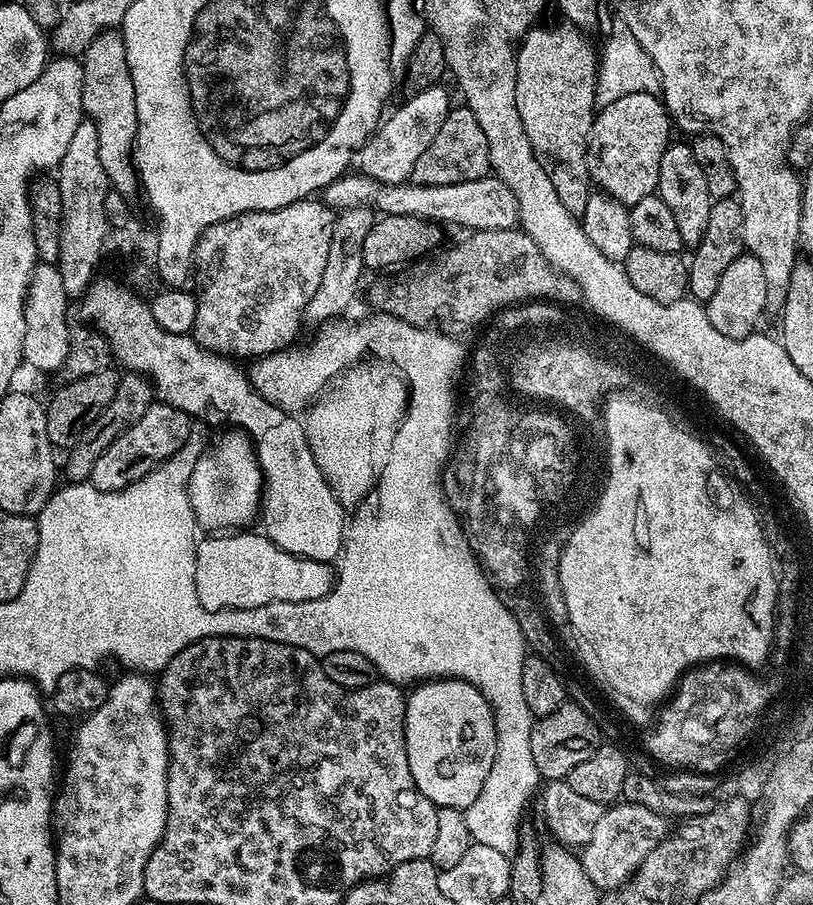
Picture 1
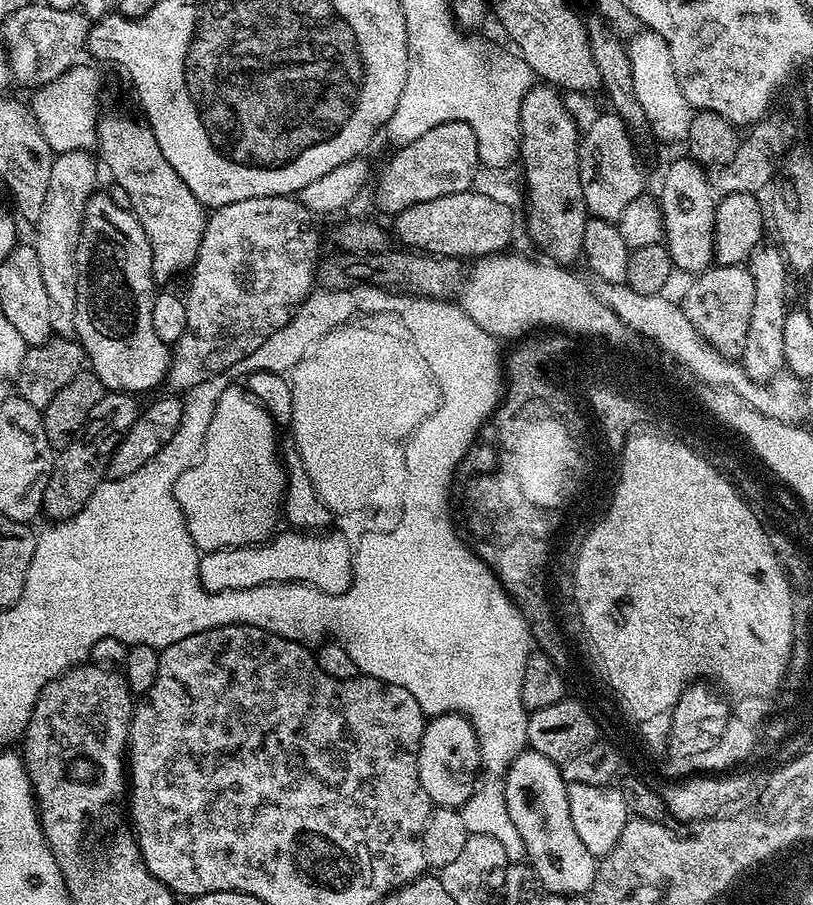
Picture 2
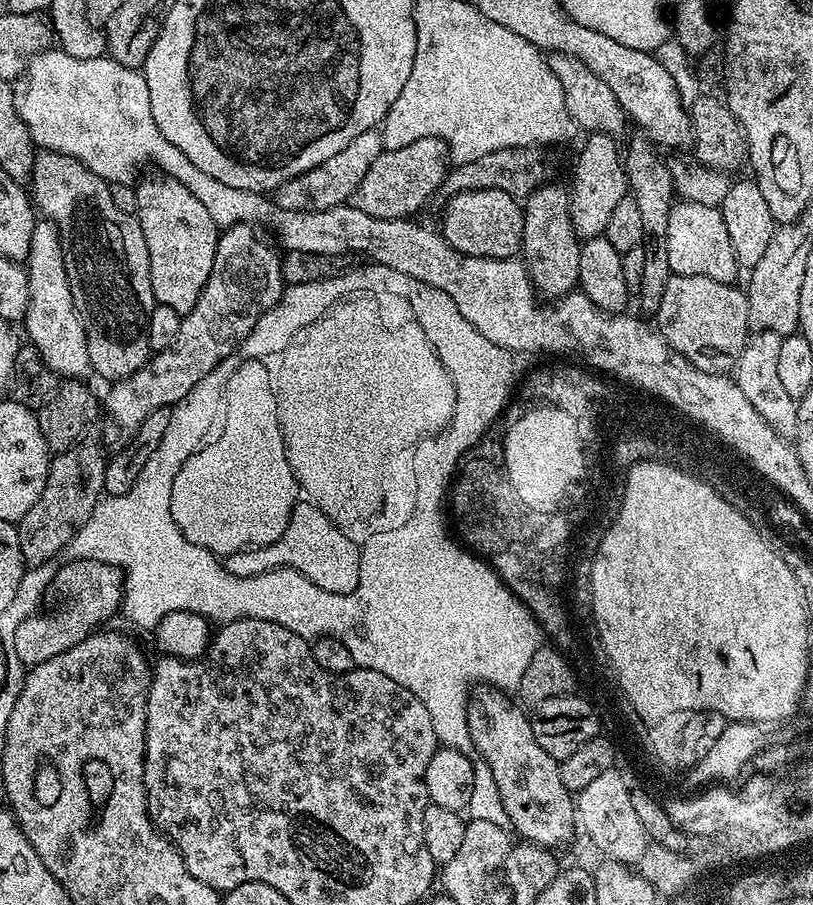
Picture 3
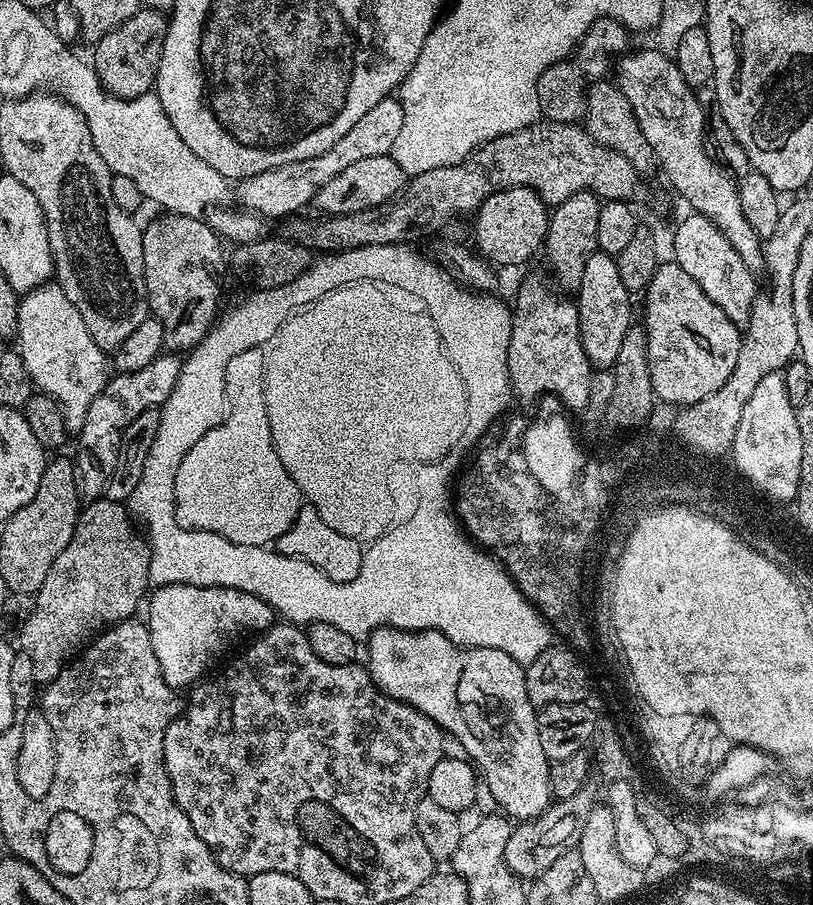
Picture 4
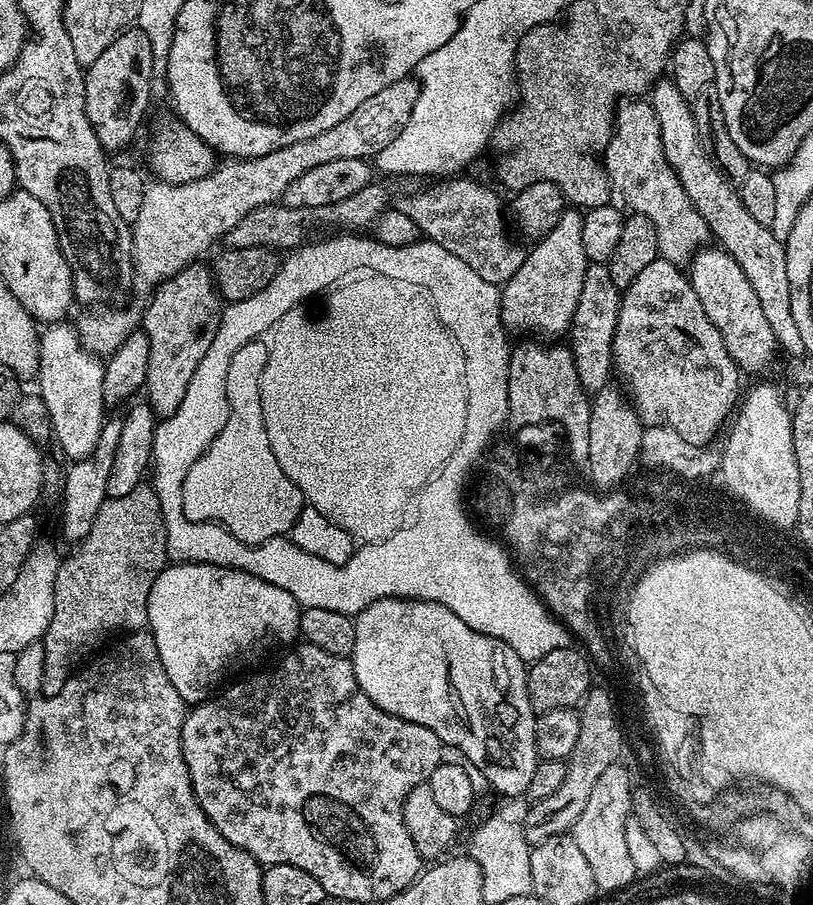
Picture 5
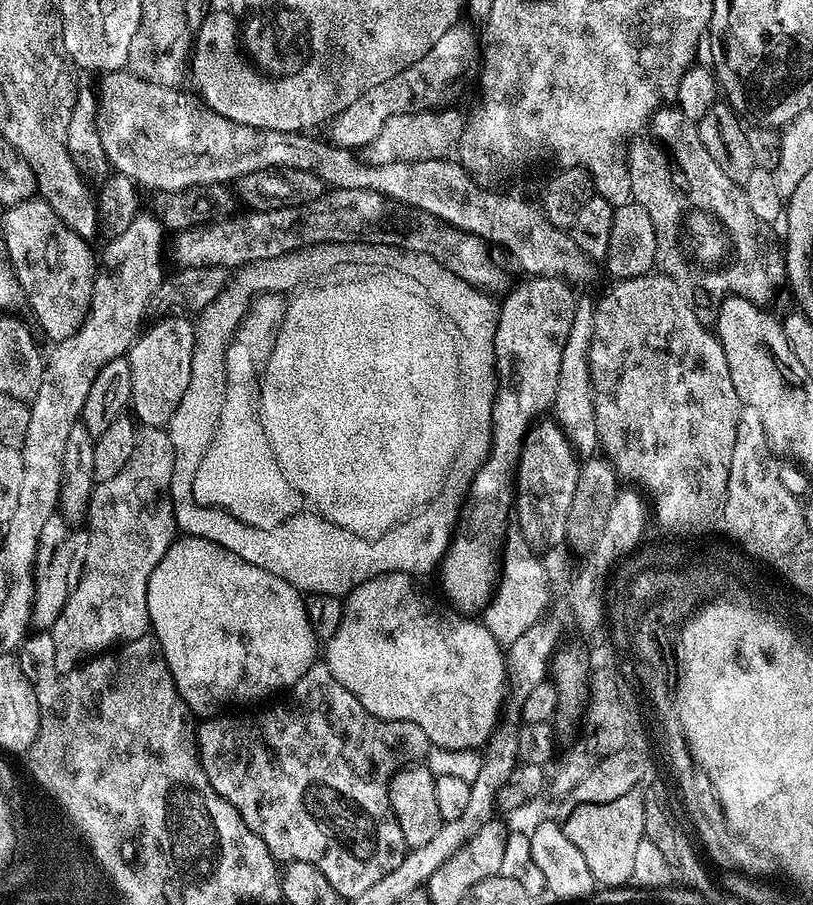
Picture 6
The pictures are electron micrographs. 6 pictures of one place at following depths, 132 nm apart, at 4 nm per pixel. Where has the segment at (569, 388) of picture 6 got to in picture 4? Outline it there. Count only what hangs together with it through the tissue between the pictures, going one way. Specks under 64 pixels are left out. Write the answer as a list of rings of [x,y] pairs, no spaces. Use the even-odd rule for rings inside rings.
[[[599,250],[593,252],[586,262],[586,270],[582,270],[582,282],[574,299],[580,315],[580,341],[589,364],[596,370],[611,369],[618,358],[622,338],[626,338],[626,330],[634,324],[633,297],[626,290],[626,286],[622,286],[615,256],[607,256]]]

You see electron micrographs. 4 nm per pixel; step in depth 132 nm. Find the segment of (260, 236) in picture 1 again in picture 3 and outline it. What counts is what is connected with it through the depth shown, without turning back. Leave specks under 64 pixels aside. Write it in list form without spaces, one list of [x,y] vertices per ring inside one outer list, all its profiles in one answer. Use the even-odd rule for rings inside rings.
[[[236,224],[221,231],[218,250],[214,254],[214,270],[198,302],[194,302],[194,310],[183,313],[178,338],[174,338],[174,342],[170,342],[166,350],[155,353],[137,372],[115,381],[109,387],[111,390],[106,398],[104,397],[102,406],[105,417],[110,418],[112,428],[116,431],[117,445],[123,446],[132,439],[138,426],[146,422],[146,414],[169,407],[186,398],[186,394],[190,394],[196,383],[206,378],[206,374],[210,374],[210,370],[214,370],[218,362],[222,362],[239,349],[241,342],[250,334],[250,330],[254,330],[260,315],[279,302],[286,287],[282,256],[275,243],[267,244],[262,237],[256,236],[256,232],[257,229],[251,224]]]

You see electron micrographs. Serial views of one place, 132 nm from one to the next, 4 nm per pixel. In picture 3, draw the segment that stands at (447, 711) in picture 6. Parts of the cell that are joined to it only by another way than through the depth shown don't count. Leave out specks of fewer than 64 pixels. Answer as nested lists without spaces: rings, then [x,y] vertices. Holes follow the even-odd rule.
[[[491,686],[471,693],[468,725],[474,744],[490,766],[494,782],[498,782],[498,794],[502,794],[502,806],[506,806],[506,814],[510,814],[512,828],[520,831],[527,843],[557,850],[570,843],[572,835],[578,832],[573,793],[562,786],[559,763],[538,746],[531,719],[526,712],[524,716],[525,709],[515,708],[504,696],[507,695],[503,691]]]

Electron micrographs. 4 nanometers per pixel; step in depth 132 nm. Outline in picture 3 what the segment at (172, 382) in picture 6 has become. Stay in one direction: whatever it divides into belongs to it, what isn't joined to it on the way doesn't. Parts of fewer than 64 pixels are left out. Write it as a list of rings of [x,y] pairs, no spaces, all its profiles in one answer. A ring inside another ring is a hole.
[[[156,174],[153,180],[141,179],[135,185],[138,194],[138,206],[134,213],[136,221],[142,226],[142,234],[146,238],[146,250],[150,254],[150,282],[152,293],[157,304],[170,306],[170,310],[178,310],[180,313],[194,310],[194,302],[202,294],[210,274],[214,270],[214,254],[218,250],[221,229],[216,227],[214,218],[206,211],[206,206],[182,186],[174,178],[163,174]]]

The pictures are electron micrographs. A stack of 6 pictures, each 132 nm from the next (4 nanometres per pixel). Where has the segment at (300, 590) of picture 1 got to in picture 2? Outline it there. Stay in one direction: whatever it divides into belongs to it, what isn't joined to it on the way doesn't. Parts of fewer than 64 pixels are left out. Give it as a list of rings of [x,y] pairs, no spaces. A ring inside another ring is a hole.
[[[283,530],[263,544],[247,544],[245,548],[223,548],[205,552],[200,558],[200,581],[208,592],[233,592],[263,584],[308,584],[319,592],[342,594],[352,584],[354,549],[346,546],[346,538],[336,530]]]

